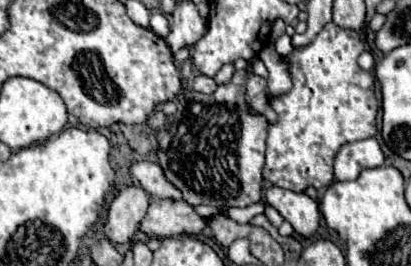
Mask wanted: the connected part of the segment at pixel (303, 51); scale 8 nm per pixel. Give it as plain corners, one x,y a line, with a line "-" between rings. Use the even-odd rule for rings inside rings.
329,22
311,44
295,48
283,58
289,64
293,88
269,98
271,108
277,112
277,122
267,128
267,162
263,166
263,178
269,184
293,192
305,192
309,186
317,190
327,188
335,180
333,154
337,154
345,142
377,134
373,76
357,64
363,50
365,44
355,30

